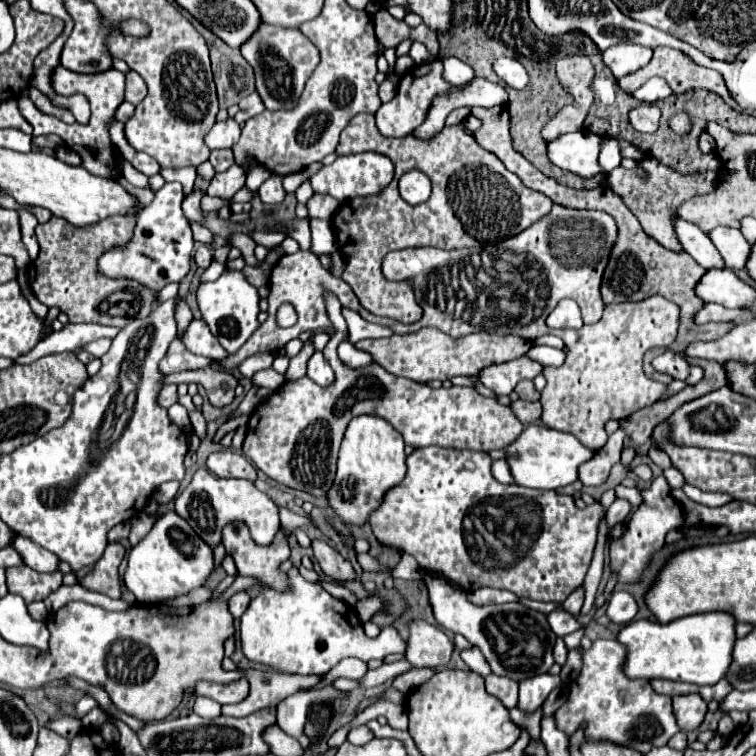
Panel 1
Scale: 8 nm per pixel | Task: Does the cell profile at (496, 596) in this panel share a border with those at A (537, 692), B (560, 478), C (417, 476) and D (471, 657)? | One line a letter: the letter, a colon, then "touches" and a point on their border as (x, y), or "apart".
A: apart
B: apart
C: touches (495, 588)
D: apart

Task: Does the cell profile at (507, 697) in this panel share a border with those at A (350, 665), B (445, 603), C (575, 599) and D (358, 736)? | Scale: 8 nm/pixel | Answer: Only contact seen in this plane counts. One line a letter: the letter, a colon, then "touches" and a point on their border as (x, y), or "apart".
A: apart
B: touches (506, 677)
C: apart
D: apart

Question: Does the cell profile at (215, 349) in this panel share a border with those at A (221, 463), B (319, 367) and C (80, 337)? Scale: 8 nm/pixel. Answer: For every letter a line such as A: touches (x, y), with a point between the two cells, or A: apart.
A: apart
B: apart
C: apart

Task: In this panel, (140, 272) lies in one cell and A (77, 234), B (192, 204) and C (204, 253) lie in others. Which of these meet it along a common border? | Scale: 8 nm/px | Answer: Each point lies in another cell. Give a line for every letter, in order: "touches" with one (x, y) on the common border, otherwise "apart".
A: touches (121, 280)
B: touches (182, 211)
C: touches (194, 250)

